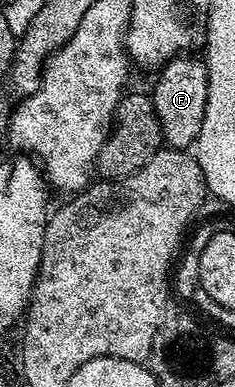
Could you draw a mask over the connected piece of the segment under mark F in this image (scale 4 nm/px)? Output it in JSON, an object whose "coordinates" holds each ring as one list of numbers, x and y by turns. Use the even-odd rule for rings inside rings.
{"coordinates":[[181,55,168,61,159,70,160,78,150,89,156,118,164,136,164,145,187,150,195,146,196,136,202,131,202,119,206,115,208,98,208,66,196,55]]}

